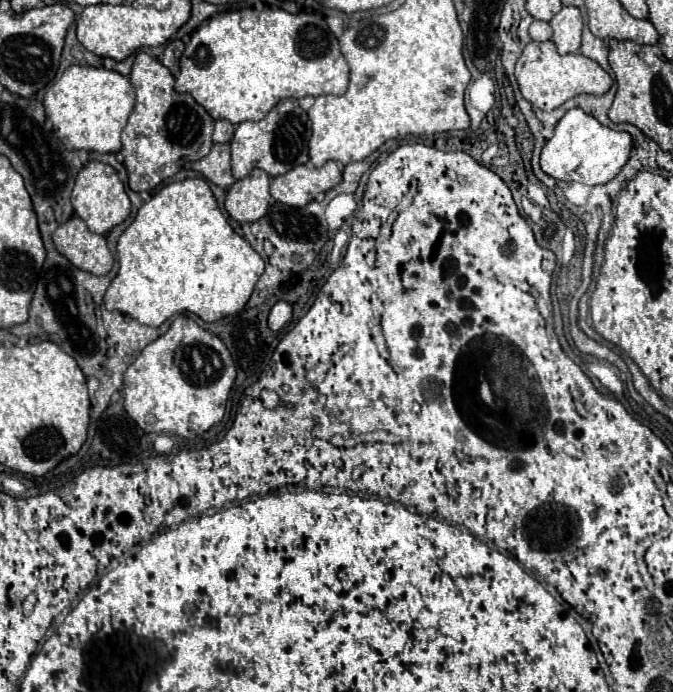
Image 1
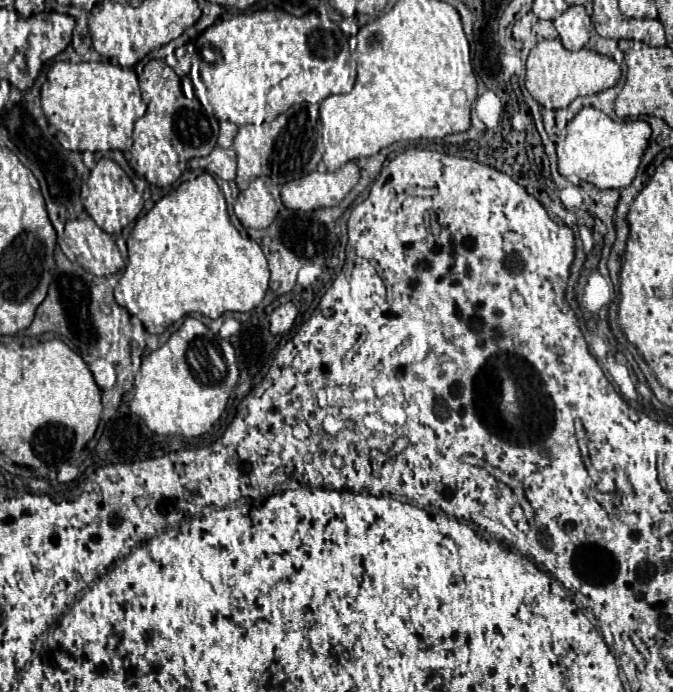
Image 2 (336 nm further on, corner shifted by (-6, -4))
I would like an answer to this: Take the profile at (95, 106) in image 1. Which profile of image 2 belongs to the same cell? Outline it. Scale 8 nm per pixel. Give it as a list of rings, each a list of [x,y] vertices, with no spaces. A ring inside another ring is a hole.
[[[54,62],[48,68],[40,98],[42,110],[50,126],[56,130],[58,142],[64,150],[74,152],[130,150],[134,122],[146,112],[146,104],[140,98],[136,72],[110,62]]]

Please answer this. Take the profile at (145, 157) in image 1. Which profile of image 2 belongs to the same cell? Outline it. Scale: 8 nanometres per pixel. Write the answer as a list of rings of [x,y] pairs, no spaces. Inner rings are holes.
[[[150,60],[144,66],[144,72],[142,72],[141,78],[138,81],[140,90],[142,90],[142,100],[146,100],[148,110],[146,110],[146,114],[134,126],[132,134],[134,146],[130,150],[131,159],[129,163],[135,173],[138,176],[142,176],[142,178],[146,178],[150,184],[168,188],[168,186],[172,186],[180,178],[180,174],[184,172],[184,168],[186,168],[190,158],[206,156],[206,154],[210,154],[216,148],[218,120],[212,114],[208,116],[206,110],[198,102],[188,100],[196,98],[189,75],[181,79],[182,88],[180,88],[180,78],[176,76],[176,72],[164,60]]]

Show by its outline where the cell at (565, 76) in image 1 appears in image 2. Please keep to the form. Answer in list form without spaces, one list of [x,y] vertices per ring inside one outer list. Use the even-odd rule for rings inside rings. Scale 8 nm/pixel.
[[[558,38],[538,42],[526,60],[526,88],[544,108],[566,108],[574,98],[588,96],[612,88],[620,80],[620,66],[604,54],[582,48],[578,52],[566,50]]]

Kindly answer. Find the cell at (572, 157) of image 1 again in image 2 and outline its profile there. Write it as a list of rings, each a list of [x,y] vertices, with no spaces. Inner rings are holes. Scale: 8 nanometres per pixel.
[[[588,106],[582,108],[566,126],[566,138],[558,144],[558,172],[578,176],[596,188],[626,188],[632,184],[648,146],[650,124],[644,120],[612,120],[604,112]]]

